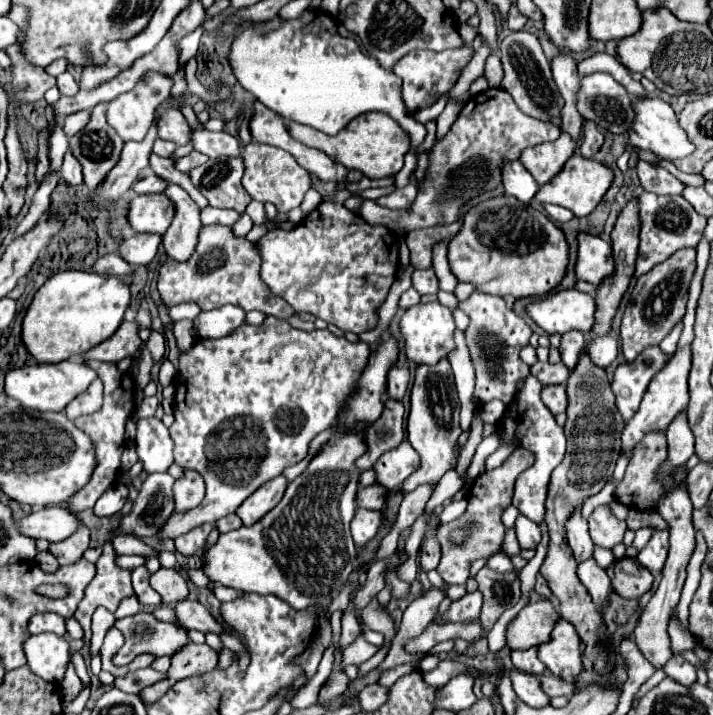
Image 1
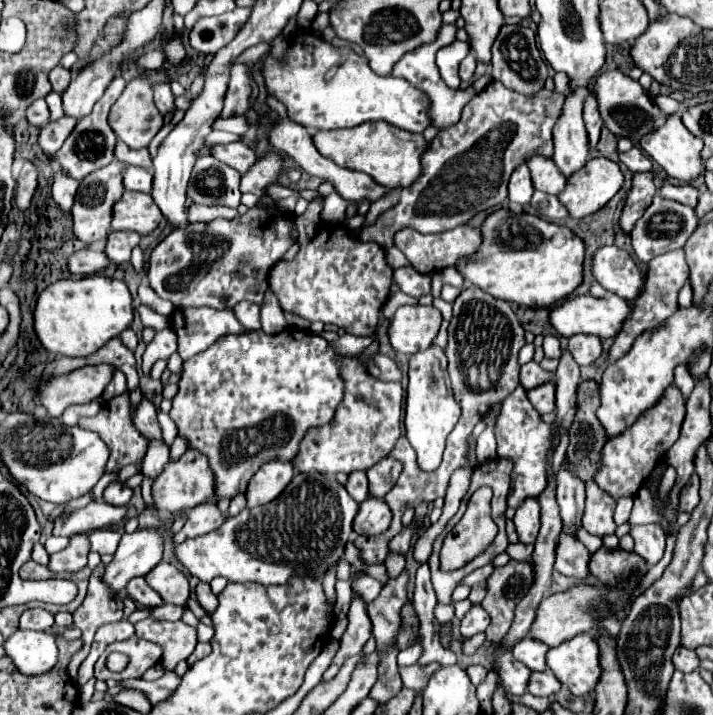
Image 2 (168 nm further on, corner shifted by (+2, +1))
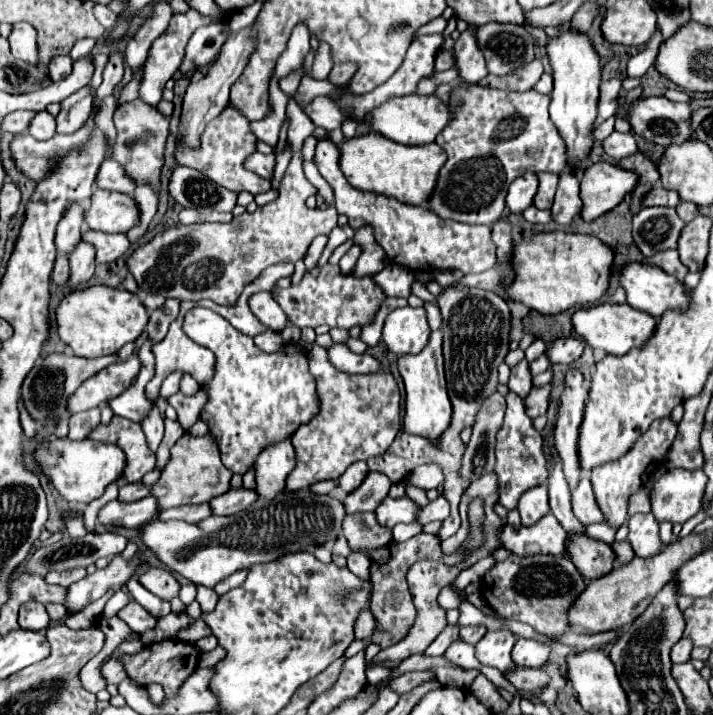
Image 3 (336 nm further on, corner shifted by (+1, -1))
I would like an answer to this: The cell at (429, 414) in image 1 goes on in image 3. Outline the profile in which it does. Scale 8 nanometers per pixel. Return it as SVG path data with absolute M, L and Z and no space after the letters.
M431 332L427 346L419 354L407 354L397 360L399 374L405 382L405 416L403 430L409 434L421 434L433 442L443 434L451 422L451 402L447 396L444 358L442 354L442 333Z

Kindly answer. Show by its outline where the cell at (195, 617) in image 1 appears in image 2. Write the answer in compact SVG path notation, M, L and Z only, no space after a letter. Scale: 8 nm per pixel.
M162 604L158 608L152 608L152 618L156 620L180 620L186 606L174 606L174 604Z

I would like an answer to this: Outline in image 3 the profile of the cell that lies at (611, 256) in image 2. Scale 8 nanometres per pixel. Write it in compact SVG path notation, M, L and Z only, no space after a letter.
M629 264L625 266L621 274L621 286L627 292L627 302L653 316L661 316L667 310L687 310L691 304L691 288L687 288L683 282L679 282L675 276L663 272L657 266L651 264Z

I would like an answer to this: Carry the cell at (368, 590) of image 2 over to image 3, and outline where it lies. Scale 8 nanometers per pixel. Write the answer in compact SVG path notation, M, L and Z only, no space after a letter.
M351 552L351 554L347 556L347 568L349 568L353 574L357 574L359 578L369 580L369 562L367 562L367 558L363 558L361 552Z

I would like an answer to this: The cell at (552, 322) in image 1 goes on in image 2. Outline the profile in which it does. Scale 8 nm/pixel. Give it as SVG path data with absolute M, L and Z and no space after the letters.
M590 294L586 296L570 296L566 298L566 302L554 306L550 310L550 324L554 326L554 330L560 334L560 336L574 336L574 334L596 334L600 338L610 338L614 334L620 332L622 328L622 322L628 318L630 314L630 308L626 304L624 298L620 296L610 296L610 298L594 298Z

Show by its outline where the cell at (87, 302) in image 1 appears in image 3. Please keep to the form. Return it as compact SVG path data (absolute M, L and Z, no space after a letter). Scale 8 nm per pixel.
M89 286L85 290L75 290L67 294L57 308L57 330L61 340L83 358L117 354L125 344L135 342L143 334L147 322L147 308L133 292L127 292L125 288Z

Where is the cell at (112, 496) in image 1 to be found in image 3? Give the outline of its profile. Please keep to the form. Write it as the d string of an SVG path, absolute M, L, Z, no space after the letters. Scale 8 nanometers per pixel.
M123 482L119 488L119 500L121 502L135 502L151 494L151 488L143 482Z

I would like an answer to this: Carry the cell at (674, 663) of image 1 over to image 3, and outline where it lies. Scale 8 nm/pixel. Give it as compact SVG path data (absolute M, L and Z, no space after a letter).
M681 638L673 648L671 648L671 662L689 662L689 654L691 654L691 640L687 638Z

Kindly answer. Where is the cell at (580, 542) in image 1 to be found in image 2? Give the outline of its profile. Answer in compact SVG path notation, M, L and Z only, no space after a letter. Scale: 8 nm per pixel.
M566 460L562 464L562 470L558 474L558 488L556 488L560 518L562 518L562 530L566 534L576 536L576 532L582 528L582 506L584 506L584 482L574 478L568 468Z

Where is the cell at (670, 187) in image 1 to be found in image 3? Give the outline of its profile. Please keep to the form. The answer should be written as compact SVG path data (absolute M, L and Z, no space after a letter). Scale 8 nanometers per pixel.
M613 132L603 140L603 150L607 156L611 156L613 160L619 160L623 156L635 154L637 152L637 144L635 144L635 136L631 132L621 134L621 132Z

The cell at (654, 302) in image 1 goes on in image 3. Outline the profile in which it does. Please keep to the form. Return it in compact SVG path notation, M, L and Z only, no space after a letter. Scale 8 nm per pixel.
M663 250L663 252L657 252L655 256L649 258L651 264L659 266L661 270L665 270L667 274L673 274L677 280L683 280L685 274L689 272L687 266L679 260L679 254L675 250Z

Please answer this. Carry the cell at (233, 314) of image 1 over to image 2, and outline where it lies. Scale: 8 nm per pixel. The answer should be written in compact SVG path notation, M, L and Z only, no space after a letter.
M238 302L238 306L232 308L234 316L238 318L238 322L242 322L242 326L246 330L258 330L260 328L260 308L252 302Z

